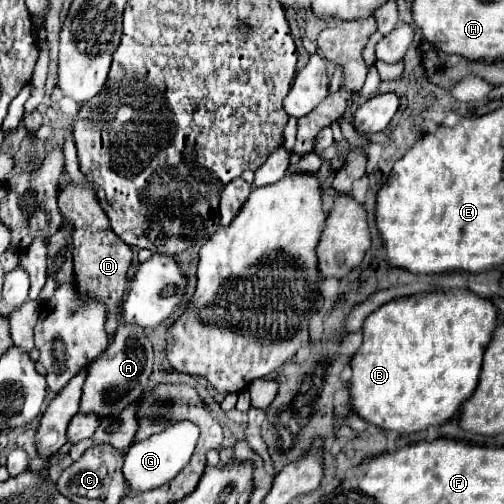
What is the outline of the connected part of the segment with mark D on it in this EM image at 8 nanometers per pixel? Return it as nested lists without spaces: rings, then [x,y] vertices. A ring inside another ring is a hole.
[[[71,181],[61,185],[59,191],[59,209],[63,215],[63,225],[73,223],[73,261],[75,261],[75,283],[83,295],[101,299],[107,309],[107,333],[113,335],[121,325],[121,297],[129,287],[129,267],[133,261],[133,251],[127,243],[123,243],[113,229],[109,227],[109,219],[97,201],[97,193],[93,185],[87,183],[79,187]]]

